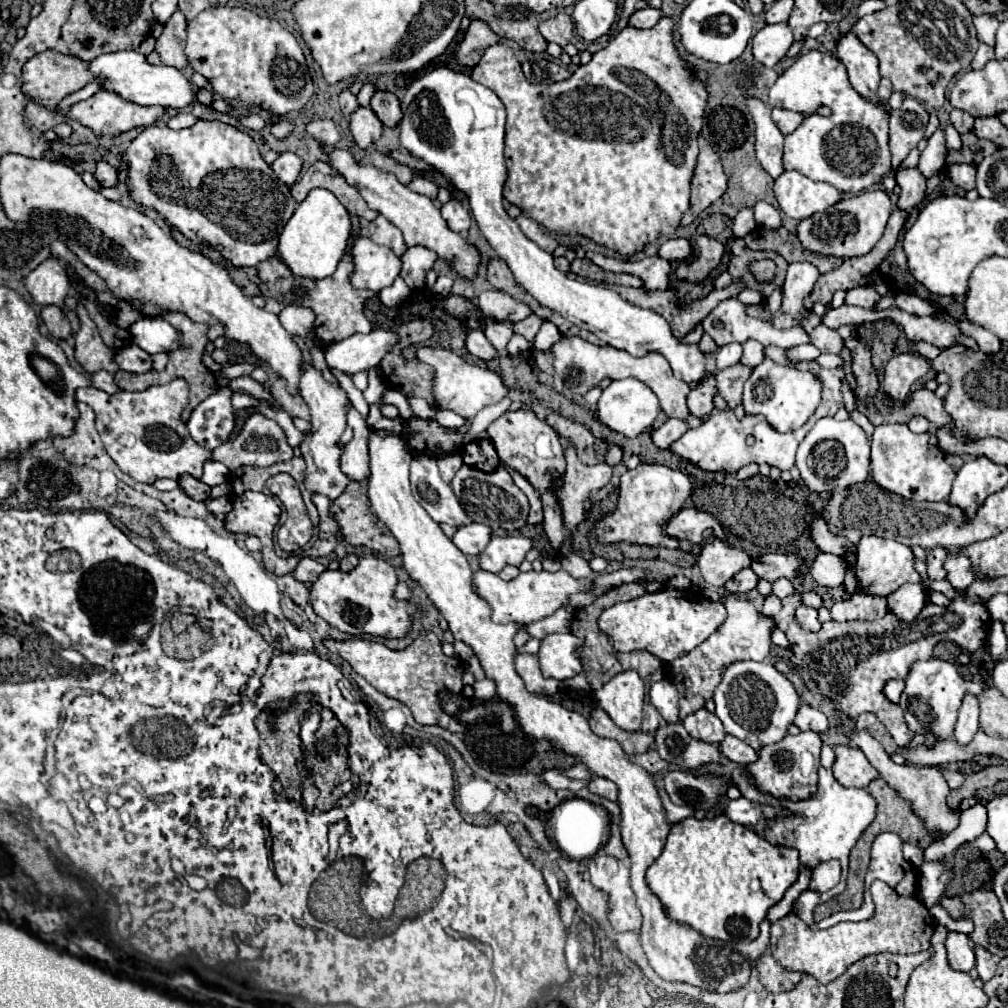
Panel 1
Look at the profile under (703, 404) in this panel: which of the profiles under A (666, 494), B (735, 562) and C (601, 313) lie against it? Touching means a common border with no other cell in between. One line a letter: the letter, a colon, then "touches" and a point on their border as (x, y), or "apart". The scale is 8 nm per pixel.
A: apart
B: apart
C: touches (701, 380)

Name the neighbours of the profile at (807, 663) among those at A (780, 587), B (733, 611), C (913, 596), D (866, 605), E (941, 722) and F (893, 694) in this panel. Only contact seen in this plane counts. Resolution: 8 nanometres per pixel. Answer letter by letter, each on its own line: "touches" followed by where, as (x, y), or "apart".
A: touches (787, 595)
B: touches (774, 620)
C: touches (908, 620)
D: touches (861, 620)
E: touches (905, 720)
F: touches (883, 688)

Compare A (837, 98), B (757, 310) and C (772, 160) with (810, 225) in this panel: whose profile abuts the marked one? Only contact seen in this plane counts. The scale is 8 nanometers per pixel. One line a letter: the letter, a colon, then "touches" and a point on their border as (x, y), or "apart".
A: touches (856, 194)
B: apart
C: apart

